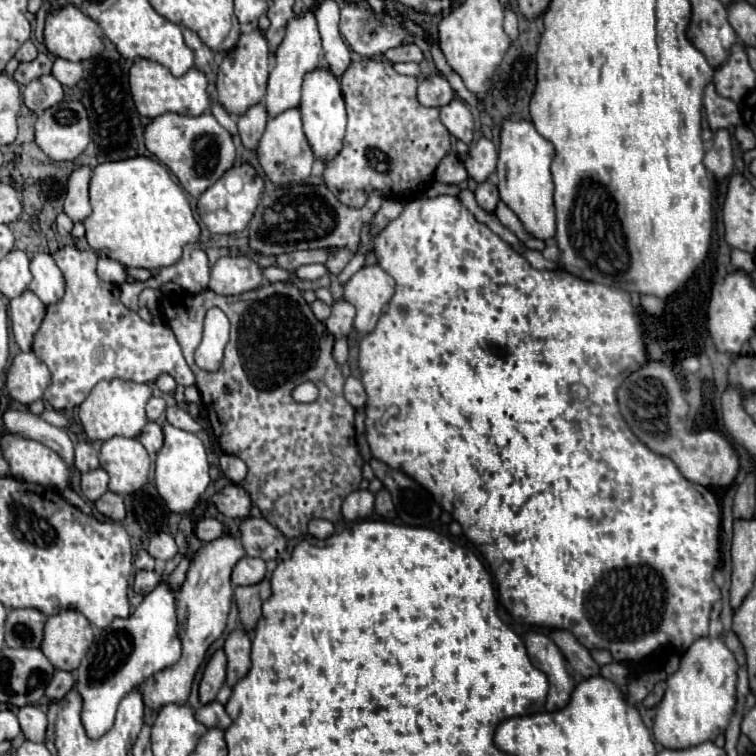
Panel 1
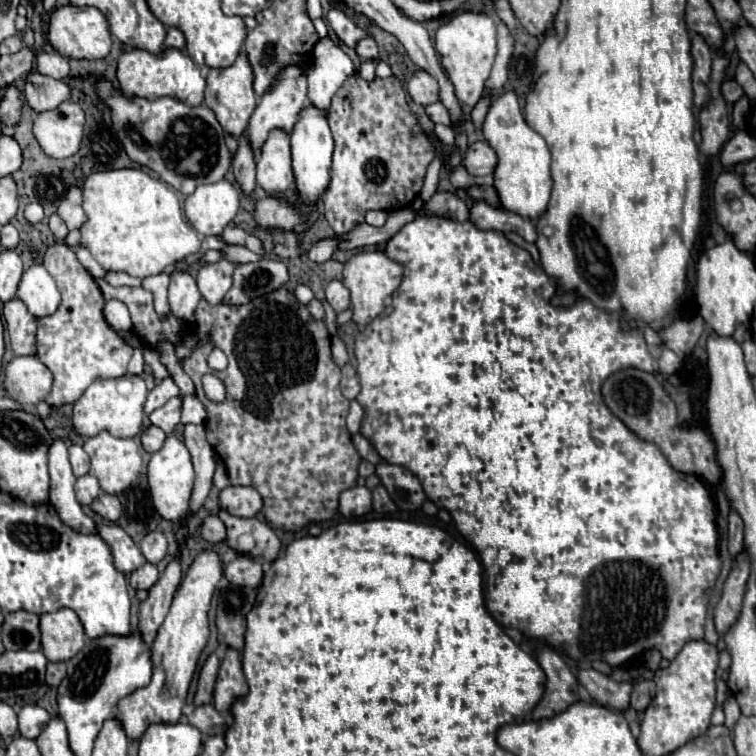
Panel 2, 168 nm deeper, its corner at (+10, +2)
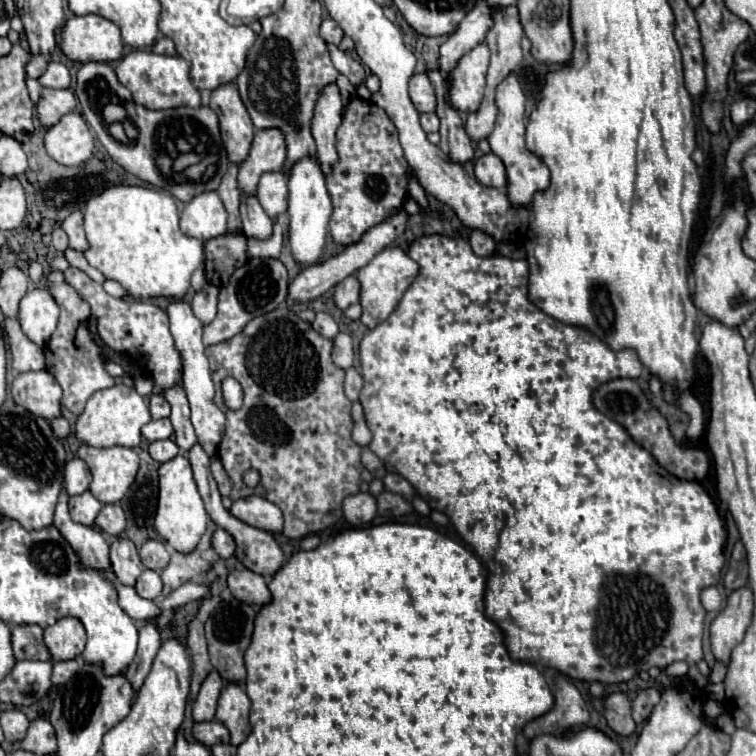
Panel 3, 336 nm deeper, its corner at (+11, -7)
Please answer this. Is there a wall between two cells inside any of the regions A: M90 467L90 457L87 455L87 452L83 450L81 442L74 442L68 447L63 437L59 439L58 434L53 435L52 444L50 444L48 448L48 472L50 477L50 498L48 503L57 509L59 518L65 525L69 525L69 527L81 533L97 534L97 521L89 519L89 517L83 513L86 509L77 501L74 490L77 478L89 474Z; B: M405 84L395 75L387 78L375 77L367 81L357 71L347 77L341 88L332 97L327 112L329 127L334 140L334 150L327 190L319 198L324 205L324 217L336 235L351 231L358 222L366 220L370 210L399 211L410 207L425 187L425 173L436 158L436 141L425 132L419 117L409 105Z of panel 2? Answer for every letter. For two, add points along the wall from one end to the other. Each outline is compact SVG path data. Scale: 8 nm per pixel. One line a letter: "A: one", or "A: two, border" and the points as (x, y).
A: two, border (68, 447), (69, 462), (72, 473), (76, 478)
B: one

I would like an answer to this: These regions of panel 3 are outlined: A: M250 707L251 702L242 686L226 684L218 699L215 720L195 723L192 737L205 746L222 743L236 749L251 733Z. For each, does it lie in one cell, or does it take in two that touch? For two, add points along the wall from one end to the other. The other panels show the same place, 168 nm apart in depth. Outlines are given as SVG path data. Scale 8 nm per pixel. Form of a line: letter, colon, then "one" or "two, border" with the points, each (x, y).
A: two, border (215, 720), (219, 721), (227, 729), (229, 743)

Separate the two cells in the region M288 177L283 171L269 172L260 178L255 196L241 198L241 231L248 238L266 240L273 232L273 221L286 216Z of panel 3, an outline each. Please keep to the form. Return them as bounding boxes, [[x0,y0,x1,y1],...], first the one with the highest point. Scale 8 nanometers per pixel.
[[255,171,288,220],[239,196,274,240]]

